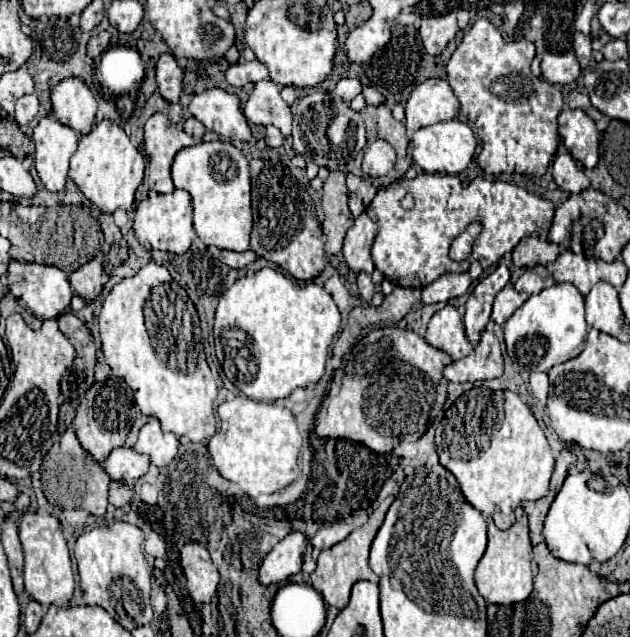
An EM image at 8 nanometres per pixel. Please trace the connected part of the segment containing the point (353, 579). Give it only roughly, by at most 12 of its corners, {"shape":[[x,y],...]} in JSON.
{"shape":[[395,497],[341,543],[323,549],[311,585],[343,609],[351,587],[379,581],[371,543]]}

